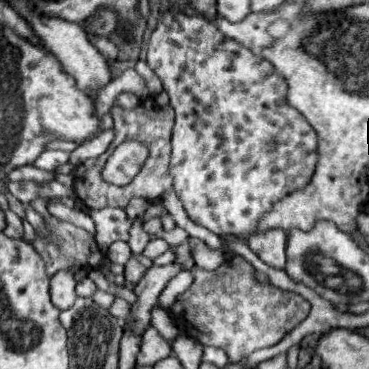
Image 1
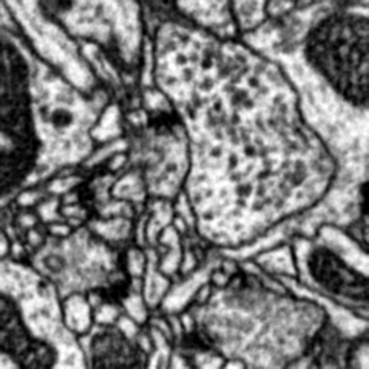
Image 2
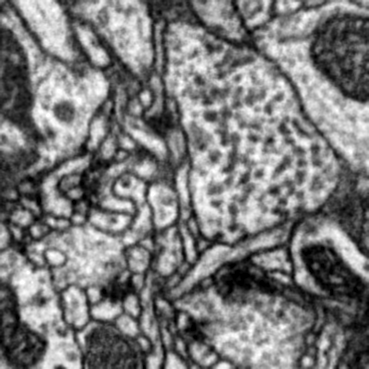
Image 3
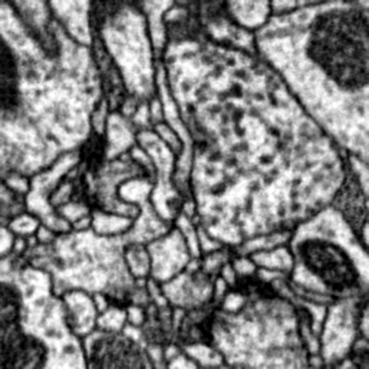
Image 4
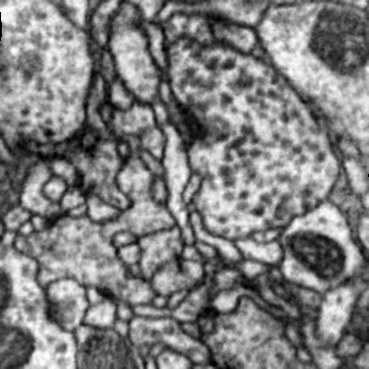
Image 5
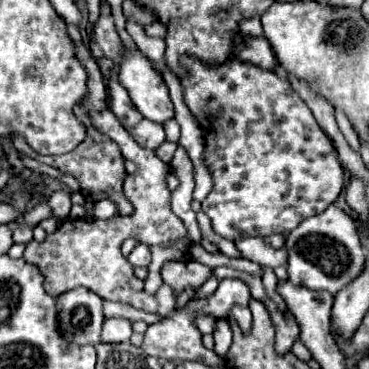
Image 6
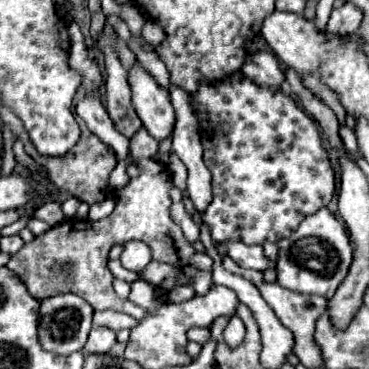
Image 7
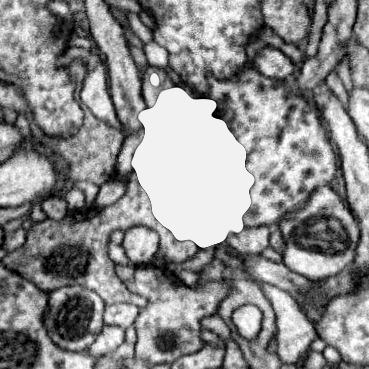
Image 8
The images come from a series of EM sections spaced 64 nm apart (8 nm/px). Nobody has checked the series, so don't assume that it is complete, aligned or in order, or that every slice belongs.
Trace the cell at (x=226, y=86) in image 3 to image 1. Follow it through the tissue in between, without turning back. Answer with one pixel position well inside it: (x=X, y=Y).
(x=233, y=145)

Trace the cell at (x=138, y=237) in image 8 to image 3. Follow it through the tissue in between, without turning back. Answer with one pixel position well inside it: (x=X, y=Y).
(x=140, y=260)

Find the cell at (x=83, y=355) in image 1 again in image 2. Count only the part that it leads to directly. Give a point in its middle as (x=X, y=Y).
(x=116, y=366)

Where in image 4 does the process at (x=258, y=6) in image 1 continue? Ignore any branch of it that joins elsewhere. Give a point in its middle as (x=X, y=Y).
(x=281, y=2)

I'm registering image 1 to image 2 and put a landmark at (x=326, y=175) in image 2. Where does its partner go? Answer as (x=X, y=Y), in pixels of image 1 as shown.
(x=316, y=160)

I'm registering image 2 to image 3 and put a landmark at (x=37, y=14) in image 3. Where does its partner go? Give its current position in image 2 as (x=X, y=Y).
(x=34, y=20)

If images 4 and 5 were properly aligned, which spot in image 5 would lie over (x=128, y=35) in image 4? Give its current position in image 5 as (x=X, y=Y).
(x=125, y=26)

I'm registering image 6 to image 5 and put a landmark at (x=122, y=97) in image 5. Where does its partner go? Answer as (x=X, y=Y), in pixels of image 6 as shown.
(x=127, y=109)

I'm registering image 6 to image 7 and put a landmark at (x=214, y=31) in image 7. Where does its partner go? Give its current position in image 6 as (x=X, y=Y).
(x=213, y=24)

